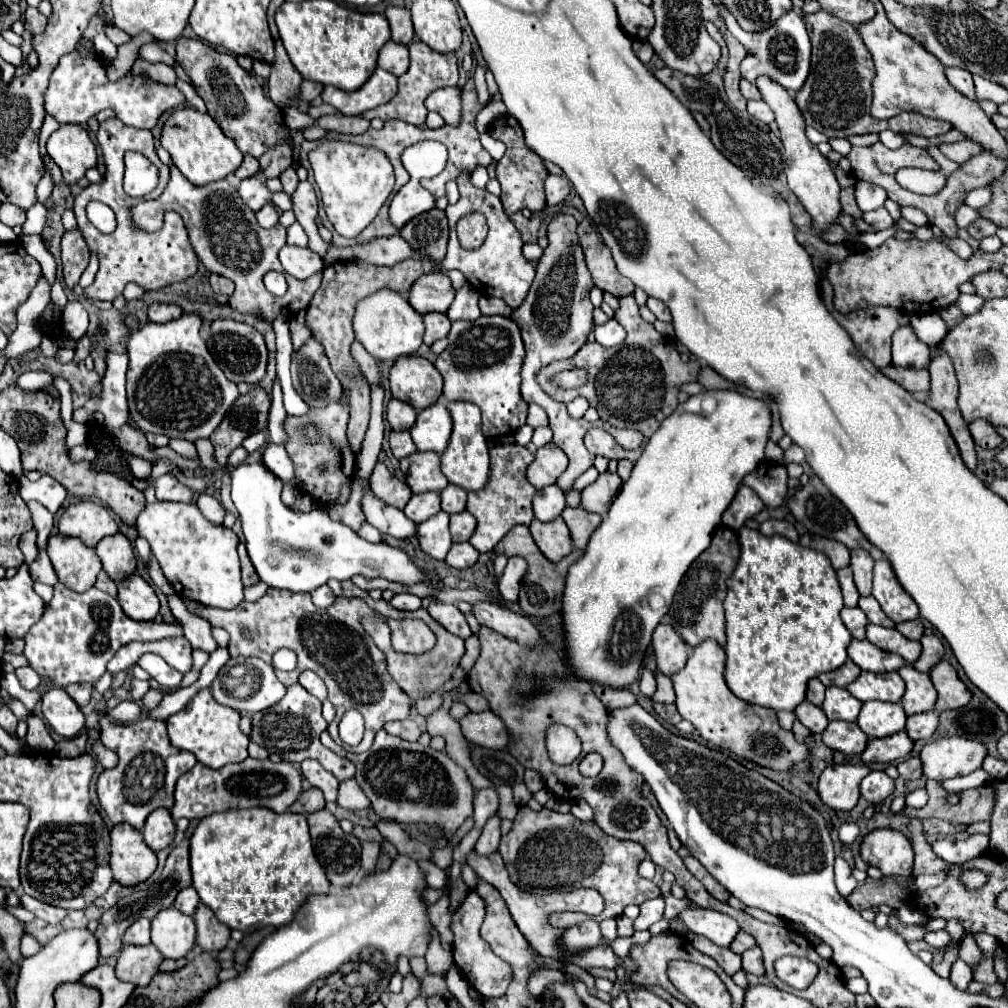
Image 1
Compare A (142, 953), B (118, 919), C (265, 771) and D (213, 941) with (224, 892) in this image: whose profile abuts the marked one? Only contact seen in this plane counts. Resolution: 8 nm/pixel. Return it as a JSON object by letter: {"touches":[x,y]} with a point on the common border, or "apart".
{"A":"apart","B":{"touches":[188,851]},"C":{"touches":[245,808]},"D":{"touches":[216,915]}}

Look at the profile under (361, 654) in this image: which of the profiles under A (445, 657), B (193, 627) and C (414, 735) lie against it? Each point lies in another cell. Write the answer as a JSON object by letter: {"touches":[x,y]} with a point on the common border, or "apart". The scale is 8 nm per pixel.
{"A":{"touches":[375,643]},"B":{"touches":[196,613]},"C":{"touches":[395,720]}}

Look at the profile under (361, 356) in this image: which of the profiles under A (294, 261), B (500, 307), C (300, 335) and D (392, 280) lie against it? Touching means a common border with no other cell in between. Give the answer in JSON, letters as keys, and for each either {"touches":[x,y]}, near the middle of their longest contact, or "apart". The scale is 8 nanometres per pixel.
{"A":"apart","B":"apart","C":"apart","D":{"touches":[353,358]}}

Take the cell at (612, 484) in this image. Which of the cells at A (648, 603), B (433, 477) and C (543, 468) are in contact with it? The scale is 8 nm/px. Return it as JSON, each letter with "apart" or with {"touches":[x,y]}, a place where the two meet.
{"A":{"touches":[613,500]},"B":"apart","C":"apart"}

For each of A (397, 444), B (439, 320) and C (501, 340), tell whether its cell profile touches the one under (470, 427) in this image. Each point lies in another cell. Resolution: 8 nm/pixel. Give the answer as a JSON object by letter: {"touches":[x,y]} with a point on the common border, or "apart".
{"A":"apart","B":"apart","C":{"touches":[480,413]}}

